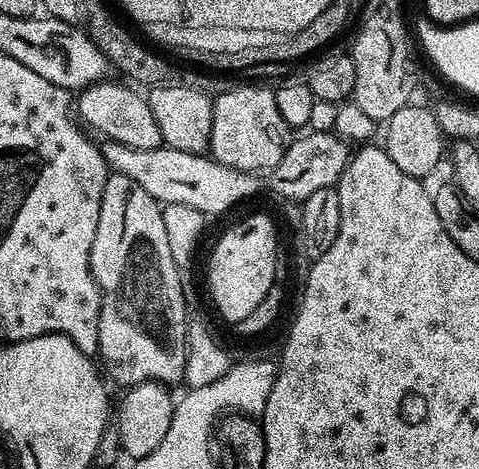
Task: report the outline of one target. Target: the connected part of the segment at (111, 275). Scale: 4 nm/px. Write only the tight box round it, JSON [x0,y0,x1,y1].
[91,173,187,386]

